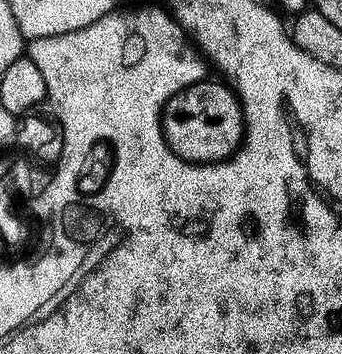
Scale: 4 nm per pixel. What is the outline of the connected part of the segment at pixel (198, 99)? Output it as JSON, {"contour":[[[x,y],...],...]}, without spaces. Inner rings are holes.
{"contour":[[[208,78],[202,84],[194,84],[181,94],[174,96],[163,108],[163,137],[173,154],[180,156],[184,164],[224,164],[243,146],[245,125],[243,122],[243,105],[238,95],[226,83],[214,84]]]}

